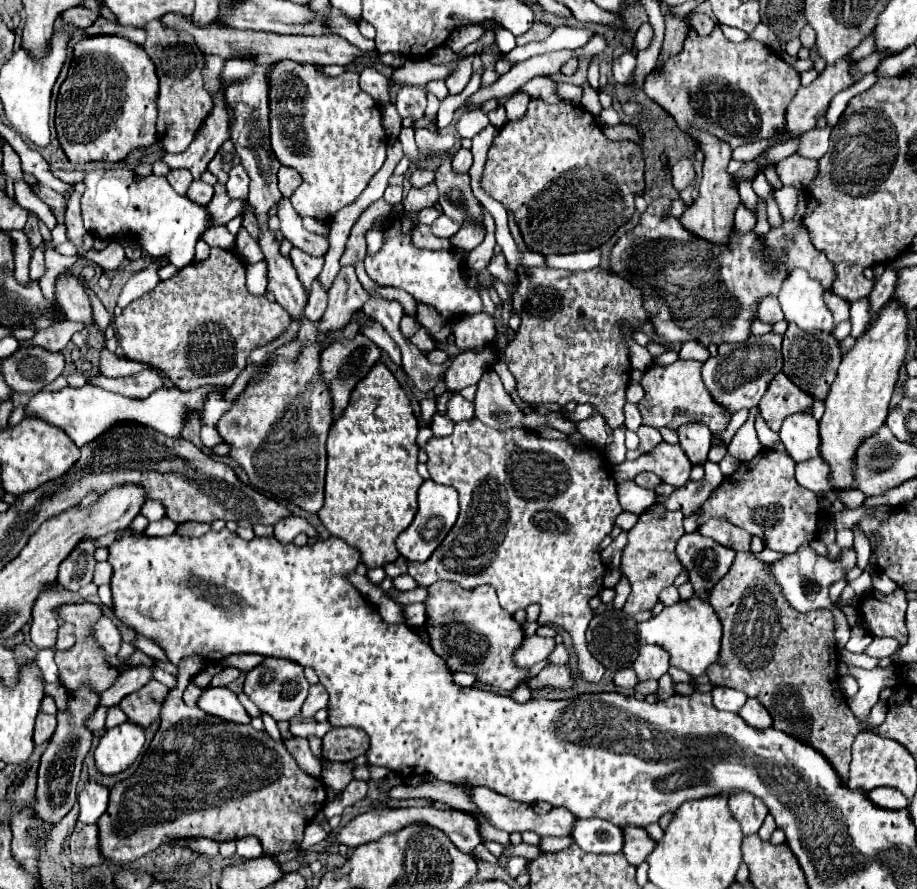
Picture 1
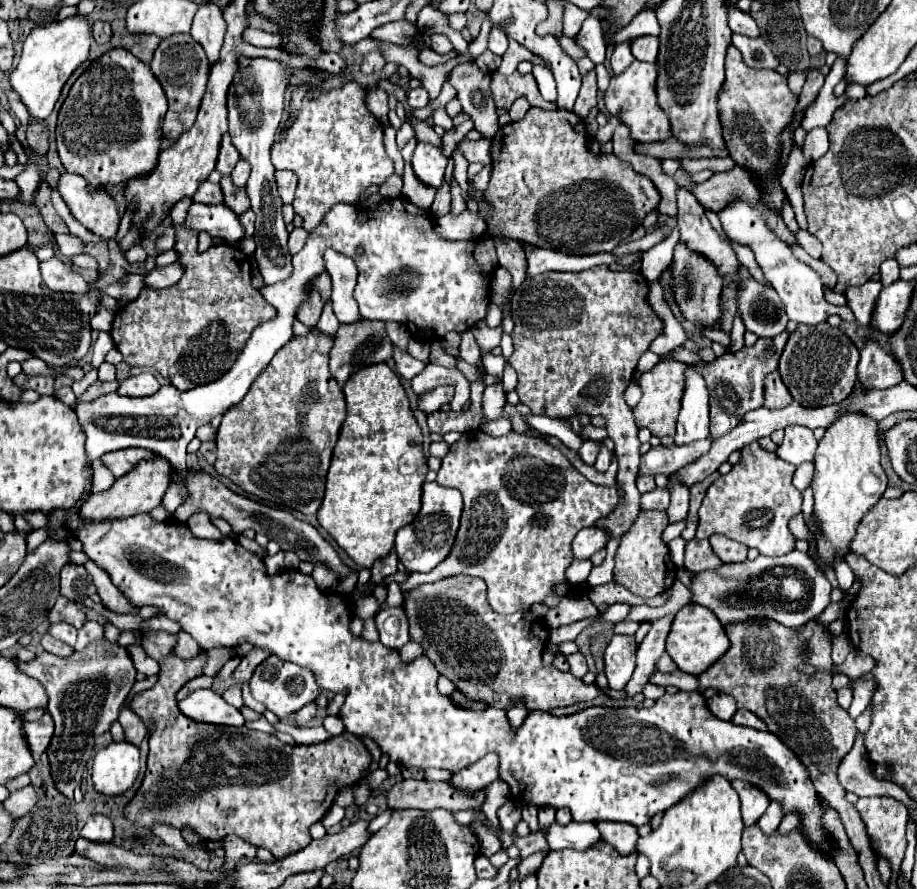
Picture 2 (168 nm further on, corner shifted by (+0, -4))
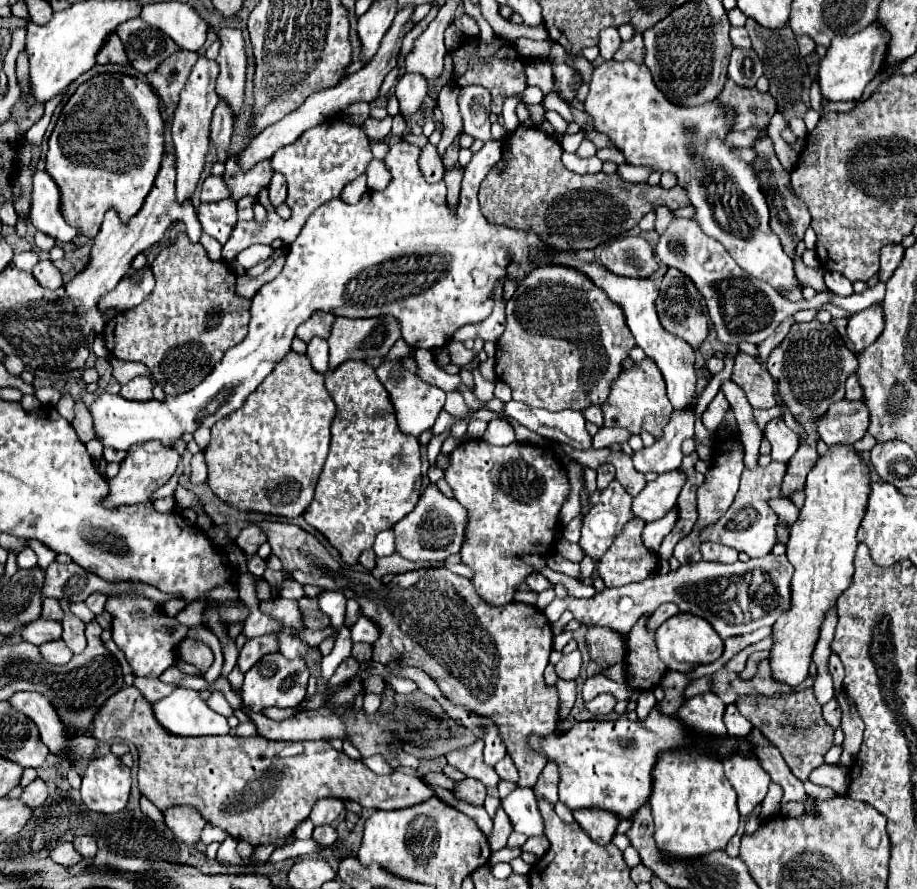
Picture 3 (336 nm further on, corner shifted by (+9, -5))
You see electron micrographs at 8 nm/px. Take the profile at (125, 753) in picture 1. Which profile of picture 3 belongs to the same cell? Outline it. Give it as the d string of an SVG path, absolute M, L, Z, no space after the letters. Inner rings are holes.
M113 753L91 759L83 773L81 797L95 813L119 813L125 809L131 791L131 771Z

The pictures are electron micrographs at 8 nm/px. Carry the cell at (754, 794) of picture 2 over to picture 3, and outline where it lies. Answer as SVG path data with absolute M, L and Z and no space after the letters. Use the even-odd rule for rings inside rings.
M727 757L725 775L739 795L739 813L747 817L765 799L771 777L755 757Z

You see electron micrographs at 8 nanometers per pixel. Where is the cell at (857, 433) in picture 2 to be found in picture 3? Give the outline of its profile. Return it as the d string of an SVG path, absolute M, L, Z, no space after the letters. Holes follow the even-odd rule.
M833 445L827 455L819 457L805 483L805 505L799 519L791 525L787 559L795 567L791 577L791 607L779 615L771 627L773 647L769 665L775 681L797 687L809 675L811 655L819 641L819 631L829 609L851 585L855 573L853 557L857 549L857 527L865 515L869 497L869 467L849 445Z

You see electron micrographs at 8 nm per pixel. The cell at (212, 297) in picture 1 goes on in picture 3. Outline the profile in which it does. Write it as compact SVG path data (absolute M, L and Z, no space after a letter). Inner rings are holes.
M181 233L171 247L163 249L157 255L157 259L151 263L151 271L155 275L155 289L149 293L149 297L141 305L109 319L105 325L103 337L113 357L123 361L143 363L151 371L153 381L167 395L181 395L191 391L195 385L199 385L227 349L243 341L243 337L247 335L247 323L251 317L249 315L251 301L235 293L237 277L227 267L227 263L211 261L203 245L193 245L185 233Z

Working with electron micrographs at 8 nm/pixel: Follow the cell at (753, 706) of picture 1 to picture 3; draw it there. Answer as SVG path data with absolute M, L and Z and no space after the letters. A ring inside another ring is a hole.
M729 703L725 709L725 725L731 737L747 737L753 729L753 725L737 711L735 703Z

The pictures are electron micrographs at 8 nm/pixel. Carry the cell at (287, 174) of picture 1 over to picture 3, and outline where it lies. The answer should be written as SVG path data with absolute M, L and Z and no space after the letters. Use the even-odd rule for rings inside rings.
M275 173L273 179L271 179L271 185L269 185L269 199L271 199L271 203L277 207L277 205L285 203L285 197L287 197L285 177L283 177L281 173Z

